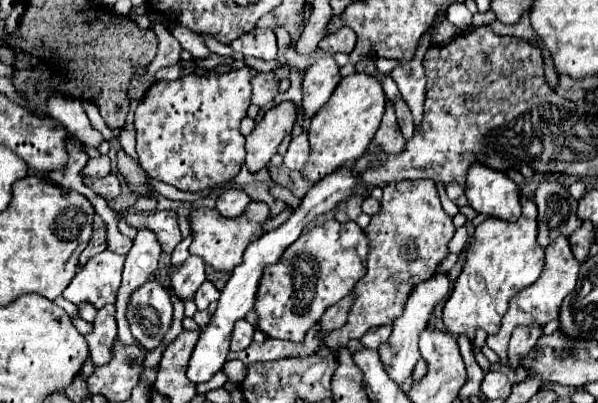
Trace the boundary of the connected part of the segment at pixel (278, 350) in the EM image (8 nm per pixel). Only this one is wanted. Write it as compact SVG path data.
M404 180L398 184L386 184L382 190L384 190L384 196L380 200L382 208L376 216L372 216L370 224L364 228L364 234L370 240L366 276L356 284L352 292L356 294L356 302L350 310L348 322L342 328L327 333L321 333L320 326L316 324L307 332L304 344L272 340L272 338L268 338L262 344L252 342L252 346L248 346L242 352L230 352L228 360L242 360L248 366L254 362L310 356L323 344L331 349L346 346L348 340L360 338L374 326L392 324L392 320L402 314L404 302L412 292L412 288L436 274L436 266L448 254L446 244L452 240L456 228L452 224L452 218L442 210L434 182Z

